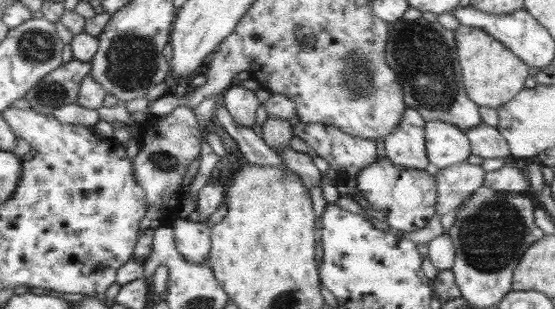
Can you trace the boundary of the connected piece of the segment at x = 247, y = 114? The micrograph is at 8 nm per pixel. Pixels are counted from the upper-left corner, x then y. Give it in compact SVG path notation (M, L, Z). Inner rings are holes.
M234 85L225 92L227 108L236 117L236 120L248 127L258 128L256 124L256 111L261 102L256 97L256 91L243 85Z

